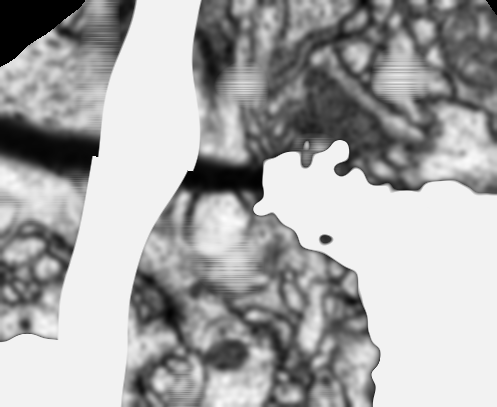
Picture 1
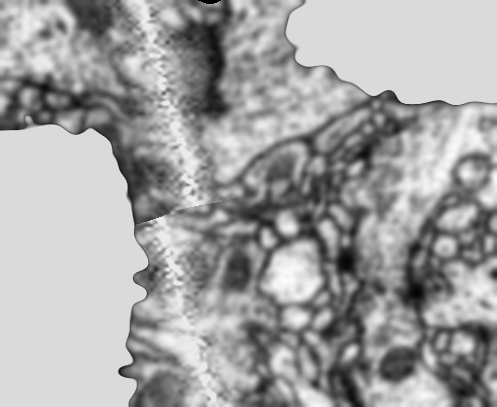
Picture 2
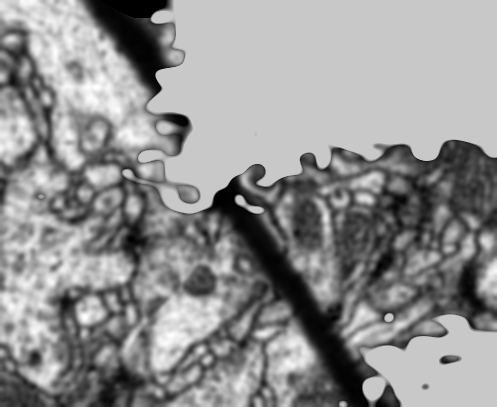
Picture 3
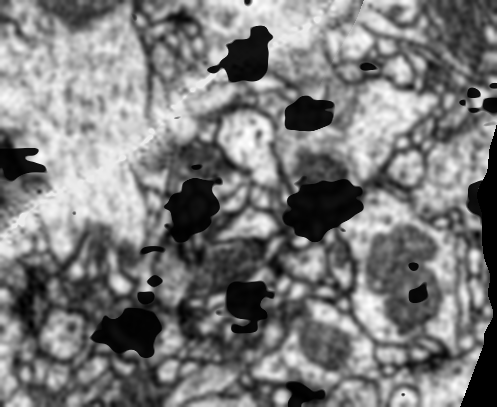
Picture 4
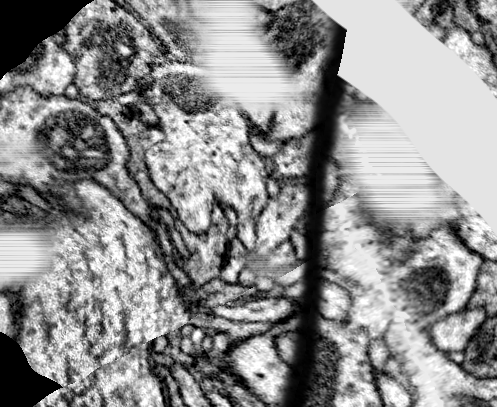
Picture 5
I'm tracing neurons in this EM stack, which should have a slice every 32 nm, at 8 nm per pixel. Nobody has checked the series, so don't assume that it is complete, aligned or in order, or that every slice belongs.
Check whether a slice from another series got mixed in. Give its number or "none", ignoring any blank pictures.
5

